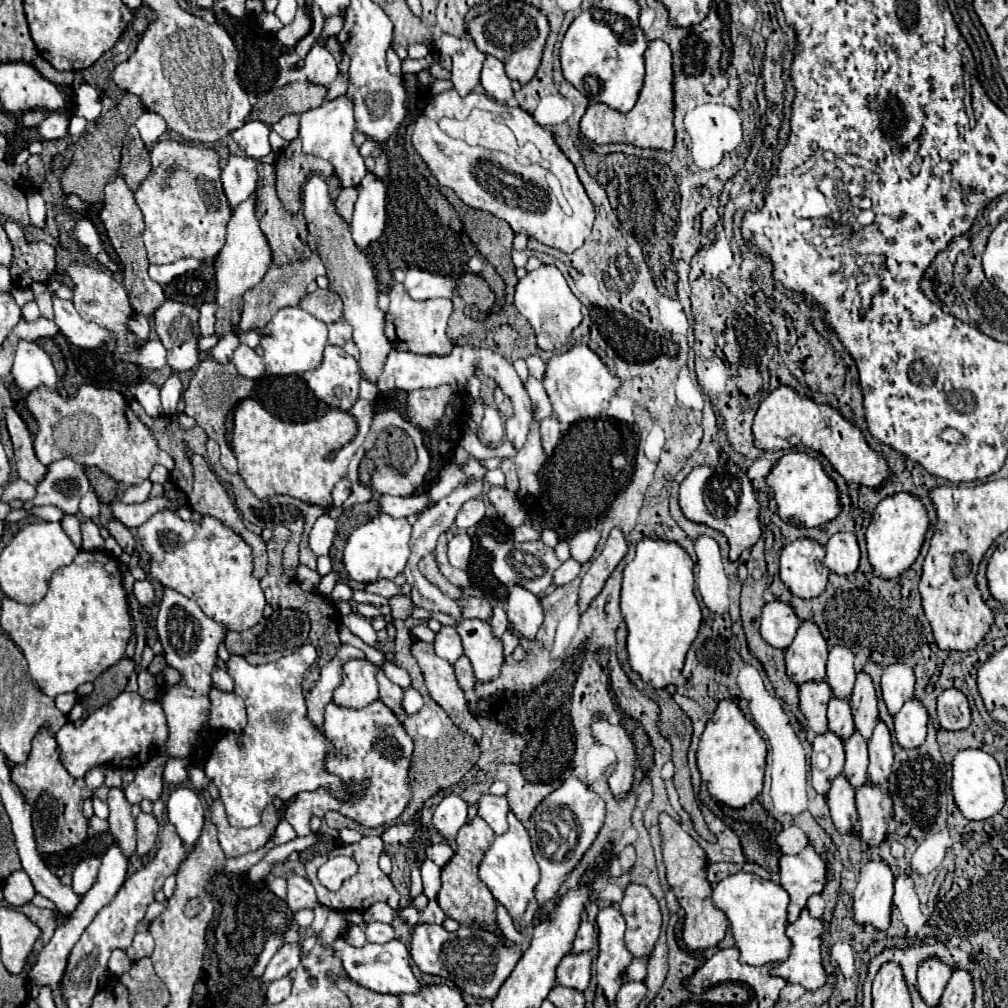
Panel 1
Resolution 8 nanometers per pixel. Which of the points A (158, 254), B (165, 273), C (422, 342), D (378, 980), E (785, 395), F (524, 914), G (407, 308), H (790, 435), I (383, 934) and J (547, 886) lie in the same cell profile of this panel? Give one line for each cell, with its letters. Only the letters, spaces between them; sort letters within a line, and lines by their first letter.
A
B
C G
D
E H
F
I
J

